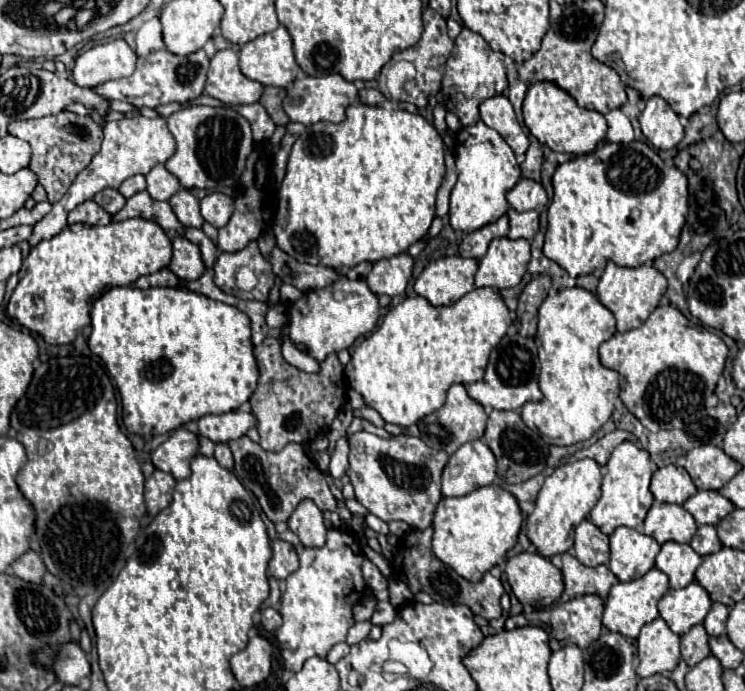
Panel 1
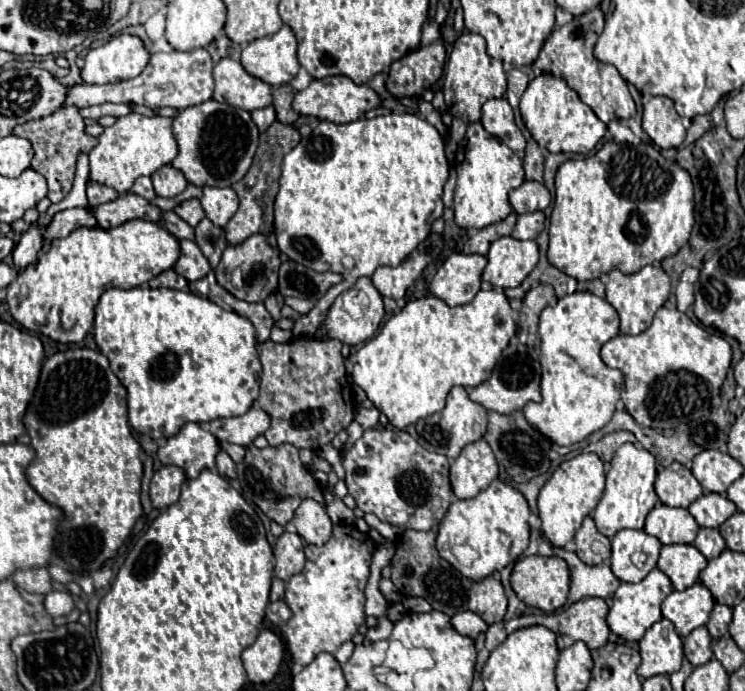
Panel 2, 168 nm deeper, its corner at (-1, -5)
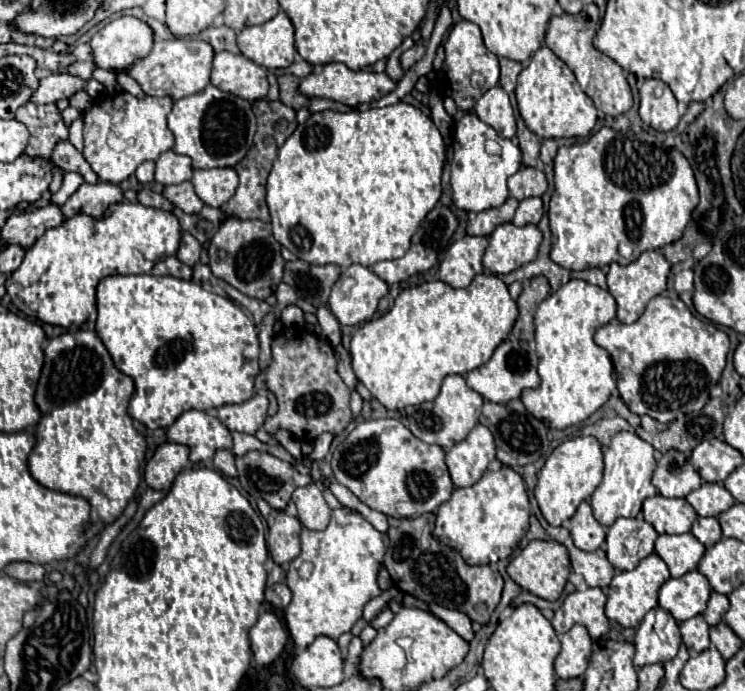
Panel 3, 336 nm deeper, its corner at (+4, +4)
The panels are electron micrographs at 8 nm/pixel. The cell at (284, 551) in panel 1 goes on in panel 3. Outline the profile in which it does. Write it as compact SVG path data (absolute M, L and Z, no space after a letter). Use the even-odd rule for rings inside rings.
M284 512L276 514L276 520L270 526L266 540L268 552L276 564L286 566L290 560L294 560L300 554L300 530L302 524L298 518L288 516Z

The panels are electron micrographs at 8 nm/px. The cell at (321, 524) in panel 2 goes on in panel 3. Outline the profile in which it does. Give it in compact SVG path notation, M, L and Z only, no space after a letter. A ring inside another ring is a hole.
M314 482L304 488L296 488L292 500L298 508L298 520L302 522L302 526L310 530L324 530L328 526L332 510L324 500L322 490Z

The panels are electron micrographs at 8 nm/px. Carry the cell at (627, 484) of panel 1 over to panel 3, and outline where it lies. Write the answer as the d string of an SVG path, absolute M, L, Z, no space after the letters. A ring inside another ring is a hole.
M618 432L612 438L612 444L604 452L604 464L606 464L604 480L596 488L596 492L592 494L590 504L592 504L592 510L594 510L594 518L602 526L610 526L616 518L638 516L638 512L642 508L642 502L646 498L658 494L658 490L650 482L652 472L656 468L654 448L652 448L652 444L648 444L646 440L642 440L634 432Z

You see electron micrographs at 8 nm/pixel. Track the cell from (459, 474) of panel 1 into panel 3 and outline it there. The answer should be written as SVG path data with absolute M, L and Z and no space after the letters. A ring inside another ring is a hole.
M476 424L468 438L446 452L446 466L454 486L466 488L478 482L494 458L496 450L492 432L486 426Z

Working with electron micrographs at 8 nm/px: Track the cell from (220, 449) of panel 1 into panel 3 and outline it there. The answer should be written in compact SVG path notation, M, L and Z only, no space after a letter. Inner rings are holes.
M218 450L214 454L214 466L220 470L224 476L236 476L236 466L234 466L234 454L230 450Z

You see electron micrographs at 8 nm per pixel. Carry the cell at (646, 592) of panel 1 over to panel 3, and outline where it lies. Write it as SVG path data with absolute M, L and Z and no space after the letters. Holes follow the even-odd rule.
M650 554L630 572L616 572L608 586L608 602L606 602L606 616L616 620L624 628L634 628L642 622L648 610L658 606L658 590L670 578L666 562L658 554Z

